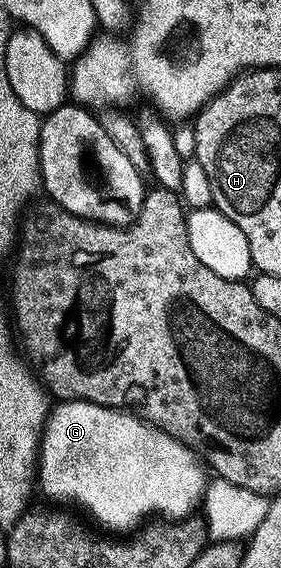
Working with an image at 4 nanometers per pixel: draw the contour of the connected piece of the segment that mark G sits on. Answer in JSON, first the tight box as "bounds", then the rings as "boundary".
{"bounds":[37,400,209,532],"boundary":[[[63,400],[55,405],[50,407],[47,422],[43,426],[37,463],[38,489],[40,486],[44,496],[55,501],[52,503],[72,502],[80,506],[93,521],[100,522],[107,532],[134,531],[152,516],[163,520],[182,520],[196,513],[195,505],[204,501],[209,477],[200,455],[192,447],[167,434],[160,426],[140,418],[138,414],[132,414],[130,410],[114,410],[78,400]]]}

